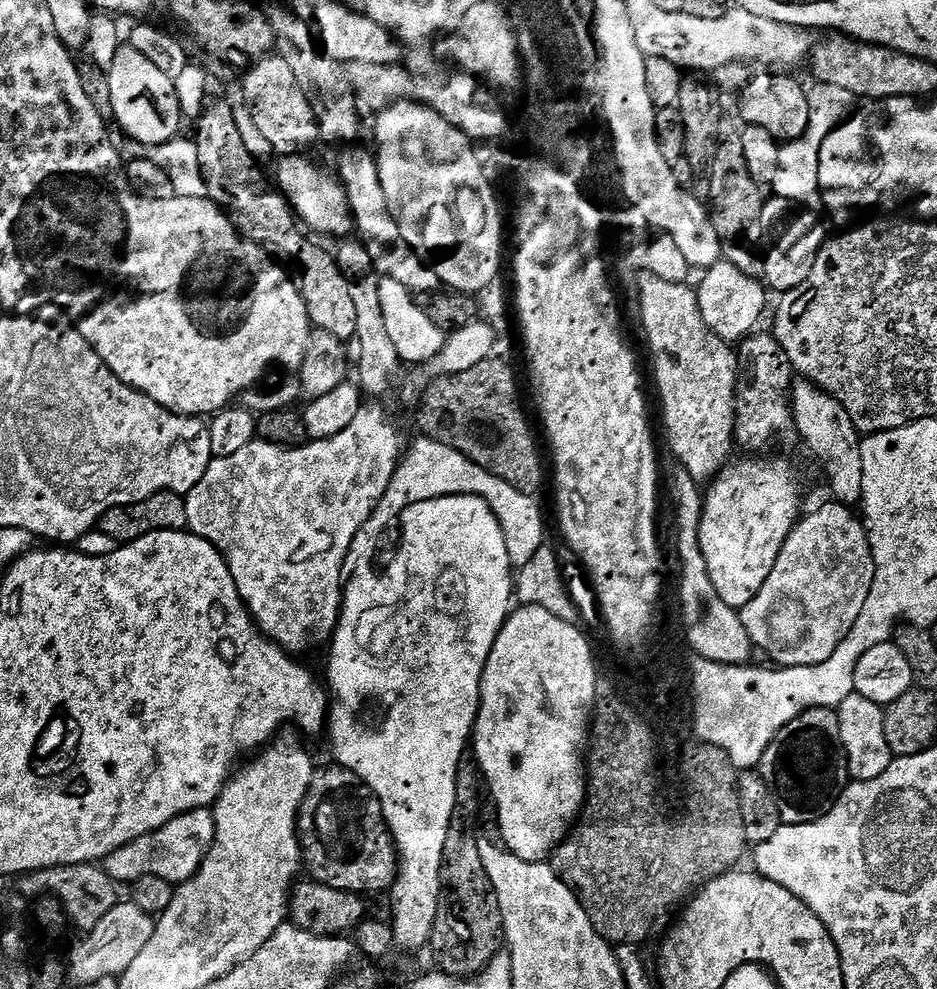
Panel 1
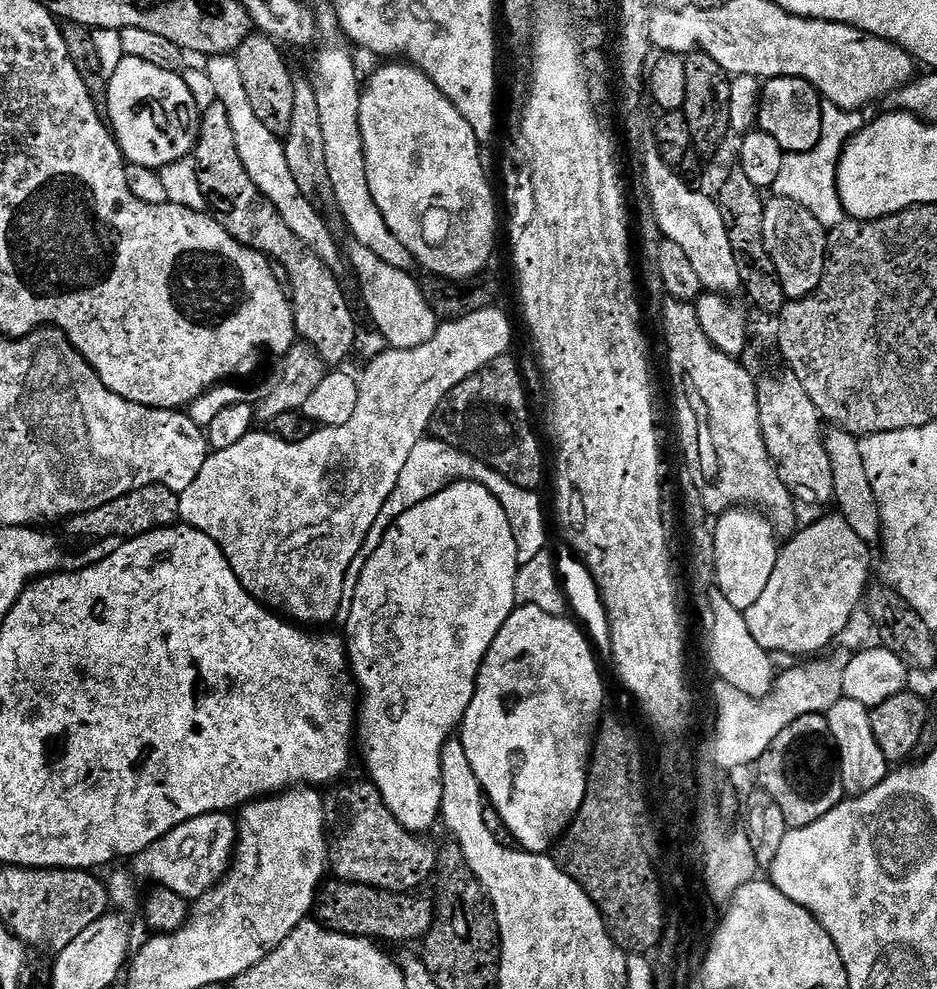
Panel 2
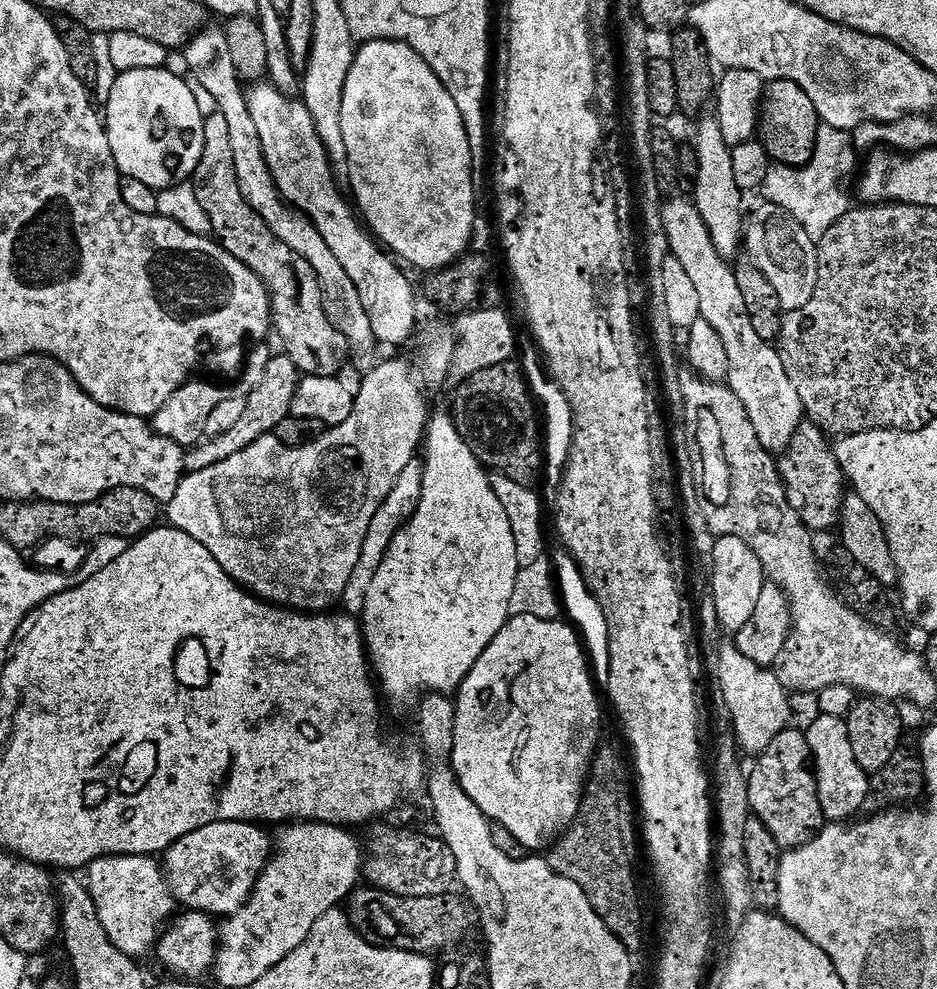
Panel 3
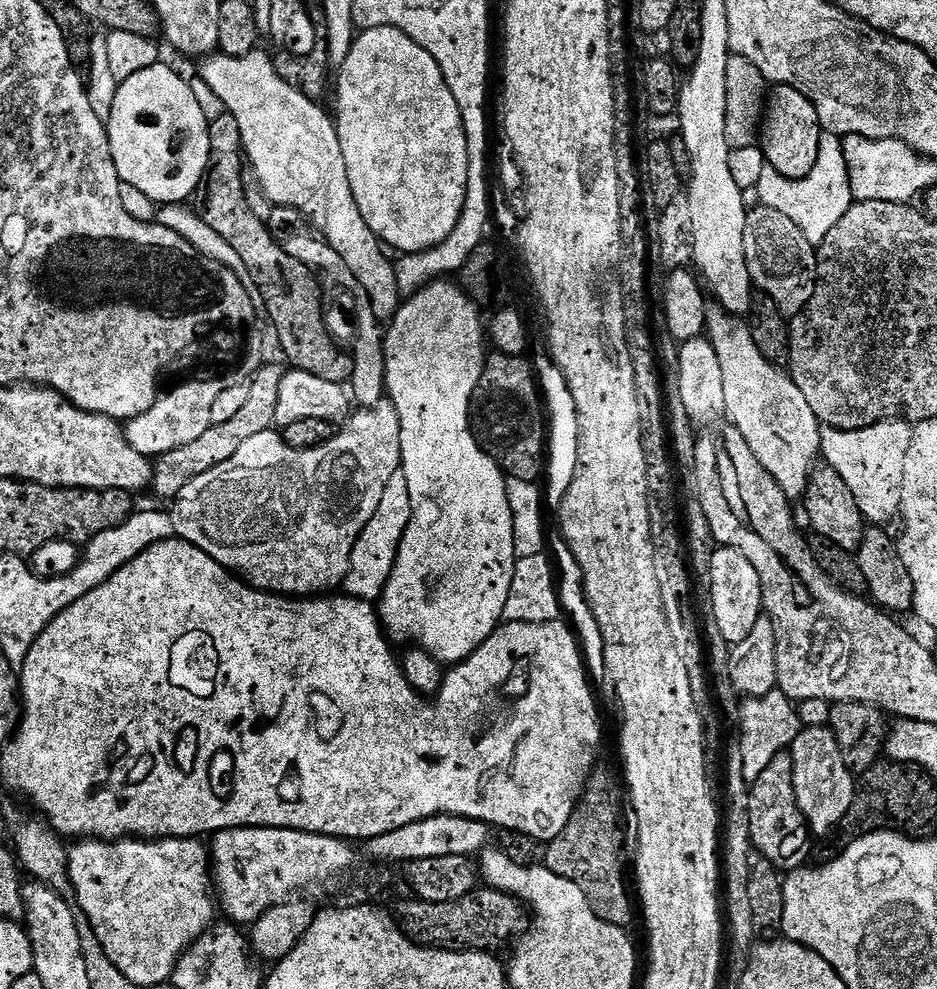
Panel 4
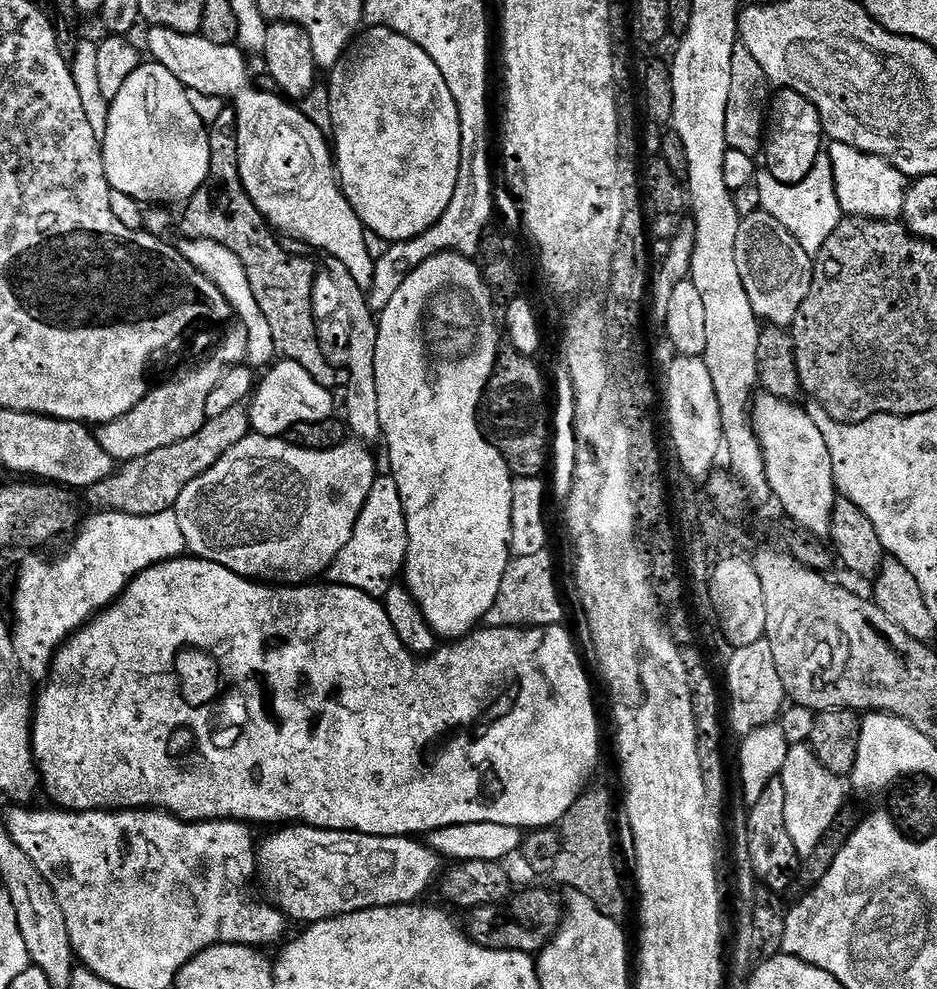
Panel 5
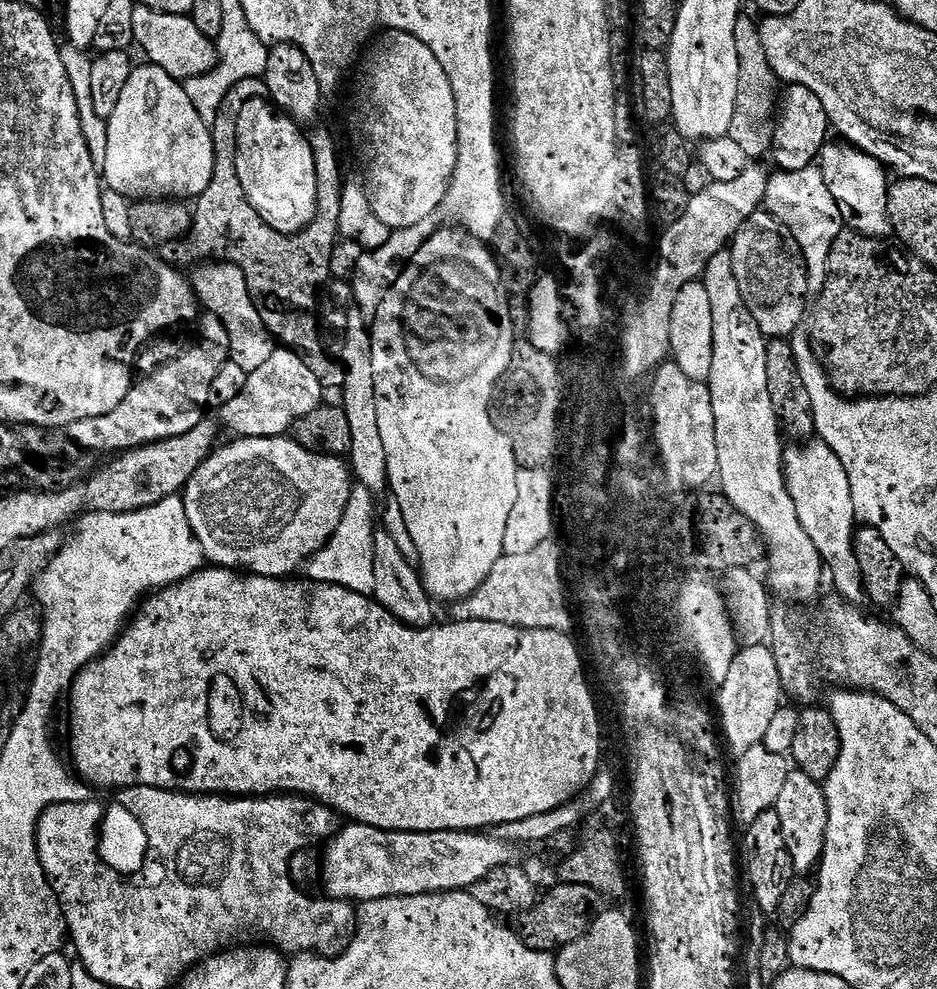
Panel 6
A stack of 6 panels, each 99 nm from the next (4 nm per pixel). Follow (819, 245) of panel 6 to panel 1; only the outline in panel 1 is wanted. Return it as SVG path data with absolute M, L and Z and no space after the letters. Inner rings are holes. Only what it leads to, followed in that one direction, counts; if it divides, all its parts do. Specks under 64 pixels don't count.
M819 82L813 85L808 88L810 126L806 126L806 134L802 134L802 138L787 141L781 147L778 154L778 175L770 188L771 191L776 191L773 193L779 199L788 200L792 205L809 212L819 213L824 208L824 193L818 178L822 142L826 142L831 132L857 111L858 97L850 94L850 90L842 90L842 86L830 86Z

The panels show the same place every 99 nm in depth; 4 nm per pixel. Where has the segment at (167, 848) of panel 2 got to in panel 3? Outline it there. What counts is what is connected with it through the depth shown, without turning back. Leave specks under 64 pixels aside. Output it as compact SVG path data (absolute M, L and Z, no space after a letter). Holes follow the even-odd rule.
M212 820L210 823L206 823L201 827L198 827L198 829L191 831L176 840L175 843L173 843L171 847L165 851L164 869L165 875L167 876L169 884L172 887L173 895L177 898L177 903L189 911L207 912L211 916L219 916L218 914L222 914L221 917L224 918L230 916L232 913L236 912L237 909L241 908L242 905L245 904L246 901L252 896L252 892L256 888L258 878L264 872L264 867L268 865L268 861L274 851L273 837L271 835L268 837L267 834L260 828L263 827L261 827L259 823L249 822L246 820Z

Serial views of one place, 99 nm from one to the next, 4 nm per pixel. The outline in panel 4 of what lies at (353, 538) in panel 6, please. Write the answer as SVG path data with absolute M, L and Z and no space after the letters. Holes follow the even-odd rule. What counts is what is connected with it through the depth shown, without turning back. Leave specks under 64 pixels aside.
M398 471L394 474L394 478L390 478L390 486L386 486L386 494L382 494L378 510L374 510L374 518L366 522L366 530L362 530L362 534L356 540L346 577L346 588L351 595L363 600L379 601L386 582L394 570L396 551L406 534L406 526L412 517L413 507L414 502L410 498L406 478L403 471Z

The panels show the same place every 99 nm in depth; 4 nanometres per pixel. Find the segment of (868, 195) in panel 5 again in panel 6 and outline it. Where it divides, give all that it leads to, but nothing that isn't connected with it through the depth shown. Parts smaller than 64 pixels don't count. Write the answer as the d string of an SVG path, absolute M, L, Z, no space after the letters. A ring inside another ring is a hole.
M846 142L825 143L818 157L818 167L823 174L827 189L839 207L841 221L861 236L872 239L882 238L887 234L888 223L888 189L890 180L885 177L887 171L879 160L860 151Z

